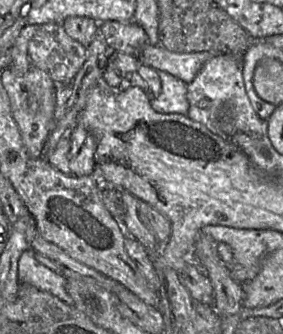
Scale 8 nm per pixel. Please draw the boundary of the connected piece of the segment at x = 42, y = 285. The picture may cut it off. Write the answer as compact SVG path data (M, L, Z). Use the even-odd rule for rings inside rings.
M32 249L24 252L18 261L19 284L28 284L72 304L66 290L66 278L38 262Z

